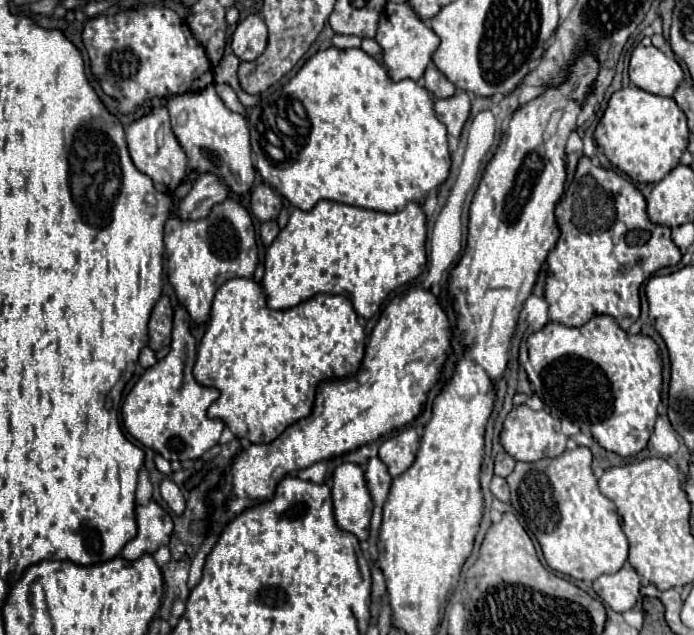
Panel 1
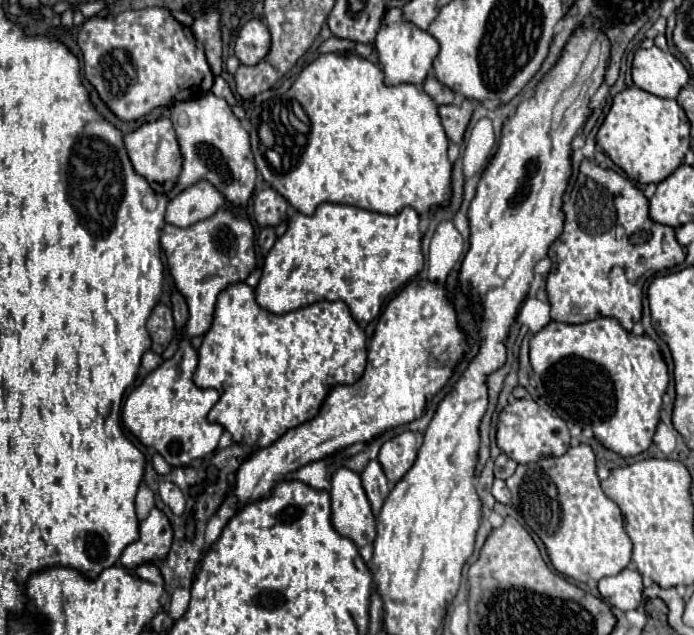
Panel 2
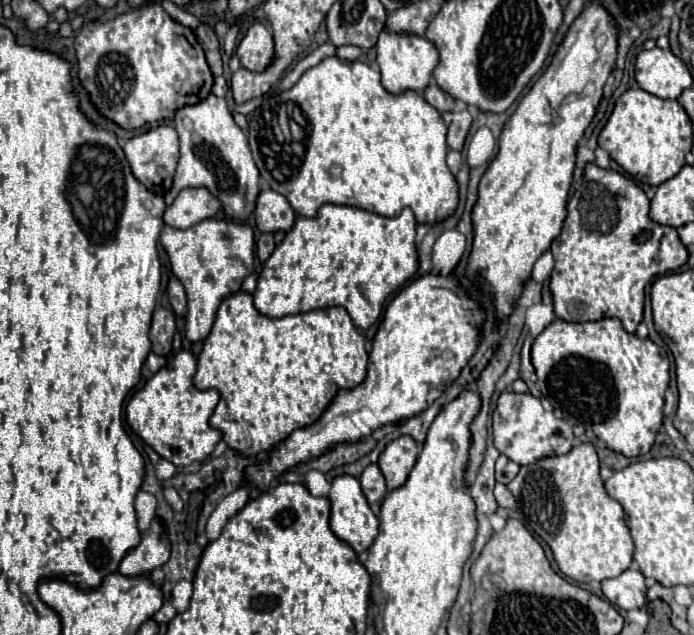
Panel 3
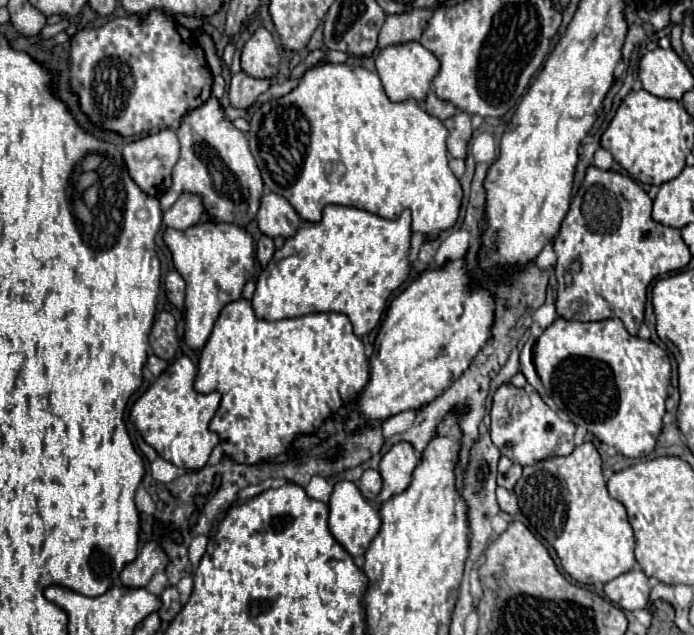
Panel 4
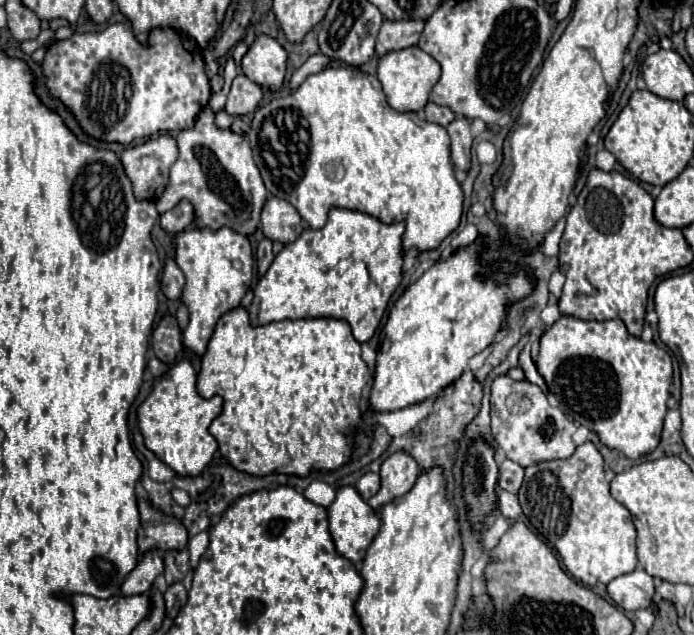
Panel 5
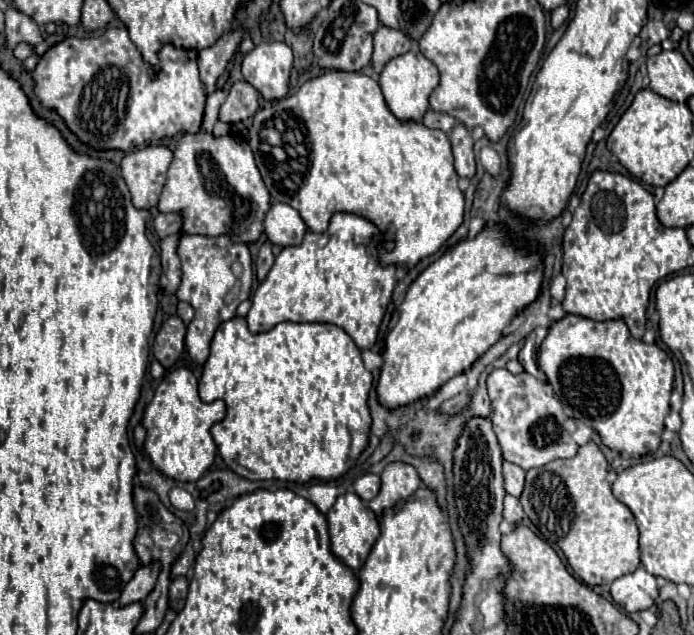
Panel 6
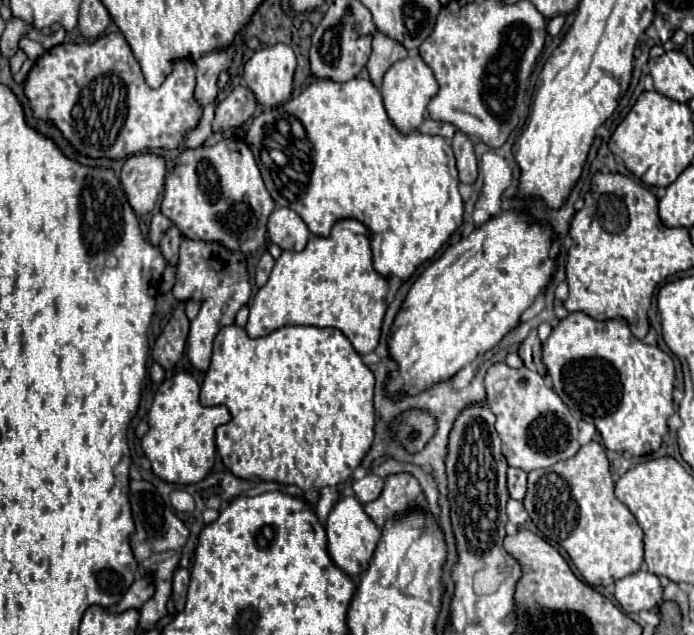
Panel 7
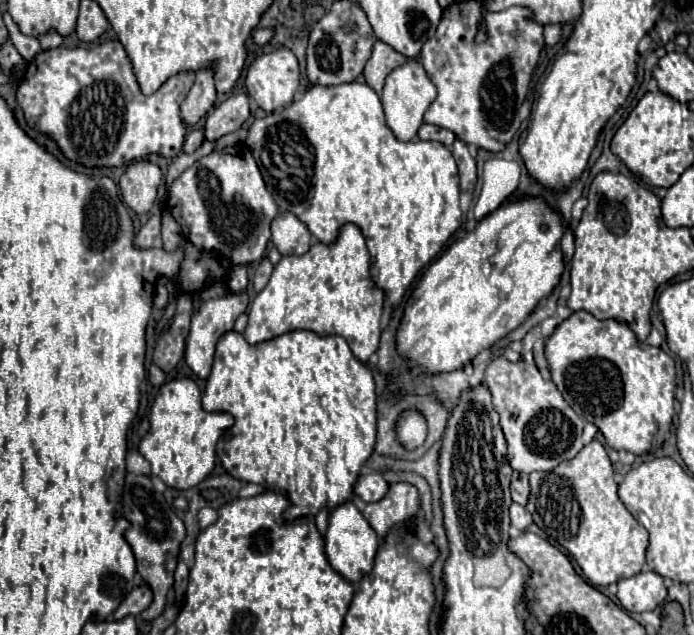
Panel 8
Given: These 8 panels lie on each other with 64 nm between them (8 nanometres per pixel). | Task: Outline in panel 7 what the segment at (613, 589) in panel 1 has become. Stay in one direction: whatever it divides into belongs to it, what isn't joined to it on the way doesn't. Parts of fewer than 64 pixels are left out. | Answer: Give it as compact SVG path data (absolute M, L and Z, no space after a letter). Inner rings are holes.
M640 570L626 578L616 580L614 598L618 604L630 612L652 610L662 602L662 584L660 578L648 570Z

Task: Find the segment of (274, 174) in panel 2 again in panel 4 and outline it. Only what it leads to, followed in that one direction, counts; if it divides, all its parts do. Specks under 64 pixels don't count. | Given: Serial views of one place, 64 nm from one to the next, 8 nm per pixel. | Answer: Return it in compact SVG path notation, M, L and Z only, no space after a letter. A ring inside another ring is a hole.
M324 64L324 66L318 66L318 68L306 70L300 84L290 94L286 94L282 98L276 98L276 100L270 100L270 102L266 102L266 104L262 104L254 110L254 116L250 120L250 132L248 132L250 150L252 150L252 156L256 160L256 166L262 172L264 186L270 192L276 192L278 196L284 196L294 206L294 210L300 214L302 220L320 222L322 212L328 204L360 208L360 210L376 214L376 216L382 216L386 220L396 220L404 210L410 210L412 212L412 232L422 232L424 240L436 240L440 236L440 232L444 232L444 230L448 230L456 224L458 214L460 214L462 188L460 188L458 178L448 168L446 138L448 138L448 130L444 128L444 124L438 118L428 116L414 100L400 102L400 104L390 102L388 96L384 94L384 88L382 88L380 78L378 78L376 72L370 72L362 66L350 66L350 64Z

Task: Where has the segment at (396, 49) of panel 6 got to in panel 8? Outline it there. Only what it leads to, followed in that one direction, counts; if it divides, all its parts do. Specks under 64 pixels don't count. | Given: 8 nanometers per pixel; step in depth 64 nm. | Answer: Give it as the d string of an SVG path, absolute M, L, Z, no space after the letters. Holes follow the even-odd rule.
M376 42L374 44L374 52L370 56L370 60L366 62L366 68L364 68L364 78L366 78L366 84L376 92L380 94L382 92L382 86L384 86L384 80L386 76L398 68L400 64L404 64L406 58L398 52L394 52L390 46L382 44L382 42Z

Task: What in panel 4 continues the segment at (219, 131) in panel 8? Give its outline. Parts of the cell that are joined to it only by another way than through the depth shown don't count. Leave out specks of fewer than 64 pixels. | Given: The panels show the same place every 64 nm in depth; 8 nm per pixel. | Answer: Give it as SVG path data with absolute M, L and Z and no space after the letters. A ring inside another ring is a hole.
M238 72L232 76L228 100L232 108L250 108L260 94L264 94L270 86L270 80L256 80L250 78L246 72Z

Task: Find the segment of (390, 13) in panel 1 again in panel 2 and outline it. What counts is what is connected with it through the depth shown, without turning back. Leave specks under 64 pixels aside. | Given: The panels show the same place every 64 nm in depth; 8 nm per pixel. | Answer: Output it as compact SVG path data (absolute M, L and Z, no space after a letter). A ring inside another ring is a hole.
M390 8L386 12L374 46L376 46L378 60L384 70L384 84L388 84L388 86L396 86L396 84L420 86L420 84L424 84L424 80L428 78L432 64L438 56L438 42L428 32L416 28L410 22L404 22L400 8Z

